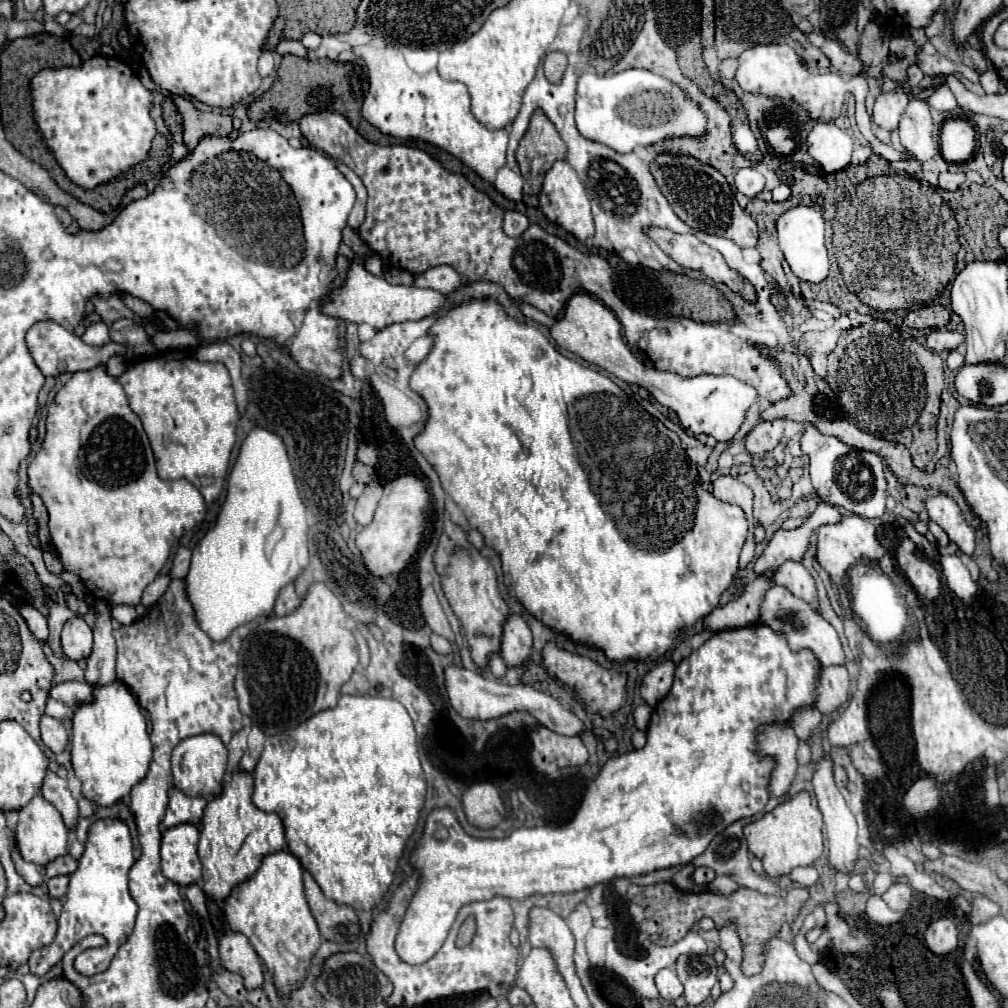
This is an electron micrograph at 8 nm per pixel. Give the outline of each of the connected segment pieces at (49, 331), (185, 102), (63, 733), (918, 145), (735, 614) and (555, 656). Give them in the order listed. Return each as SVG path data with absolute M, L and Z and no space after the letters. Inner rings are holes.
M45 321L45 323L37 323L29 333L27 333L27 343L29 343L29 351L31 357L35 361L35 365L41 369L41 373L45 377L53 375L61 375L61 373L75 373L75 371L85 371L91 369L99 363L107 363L107 359L111 355L123 355L125 349L117 343L109 343L105 347L91 347L87 343L83 343L77 335L69 333L67 329L63 329L61 325L53 323L53 321Z
M175 95L173 97L181 117L183 117L183 139L189 151L195 149L195 145L205 137L225 137L233 133L231 117L229 115L217 115L217 113L203 113L199 111L193 101Z
M43 715L43 719L41 719L41 741L53 753L61 753L69 745L69 735L67 735L67 729L63 727L61 721L57 721L49 715Z
M931 89L921 91L919 95L913 95L899 123L901 145L909 155L913 155L921 163L933 159L939 153L939 145L933 139L933 121L927 105L929 95L931 95Z
M757 577L747 587L743 585L743 591L739 597L731 597L721 607L715 607L703 621L705 631L725 631L725 629L737 629L747 627L757 621L761 601L765 597L765 591L769 589L769 583L765 577Z
M547 643L543 649L543 661L549 673L553 673L563 685L573 687L591 707L593 713L601 713L601 715L611 715L613 711L617 711L623 703L625 703L625 673L617 673L613 669L605 669L599 663L585 659L585 657L577 657L575 653L567 653L559 647L555 647L555 643Z

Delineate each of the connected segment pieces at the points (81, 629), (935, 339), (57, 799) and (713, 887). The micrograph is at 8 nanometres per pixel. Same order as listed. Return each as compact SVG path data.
M81 617L69 619L69 625L65 625L61 633L61 647L63 647L65 657L73 661L89 657L93 649L91 627Z
M933 329L927 335L927 345L933 351L945 351L945 349L957 349L961 343L965 343L965 335L959 331L947 331L947 329Z
M47 771L47 777L45 777L43 787L41 787L41 795L61 813L61 817L63 817L63 821L69 829L77 827L79 805L77 805L77 801L73 799L73 795L69 791L67 779L61 779L55 773Z
M719 875L719 877L715 877L715 881L709 885L709 891L711 891L711 893L719 893L719 895L727 895L727 893L737 891L737 887L739 887L739 885L737 885L731 877Z

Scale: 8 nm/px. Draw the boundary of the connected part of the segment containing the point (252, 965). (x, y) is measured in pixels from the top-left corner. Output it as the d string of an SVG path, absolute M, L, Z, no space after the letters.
M227 933L219 941L221 963L227 971L239 973L243 977L245 989L263 987L263 967L261 959L241 933Z

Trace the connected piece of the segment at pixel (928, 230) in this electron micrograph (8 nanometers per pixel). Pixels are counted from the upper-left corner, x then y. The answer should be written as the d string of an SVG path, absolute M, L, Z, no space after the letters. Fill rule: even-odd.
M873 155L865 165L849 165L839 173L827 175L827 199L821 199L817 191L811 191L809 197L797 197L795 201L813 207L821 215L829 213L831 219L835 217L833 253L847 289L855 293L861 303L889 311L919 309L933 303L955 277L955 257L959 251L957 221L937 189L927 181L891 173L889 161ZM849 187L855 187L855 191L847 193ZM835 189L841 193L835 193ZM835 209L841 215L837 215Z

